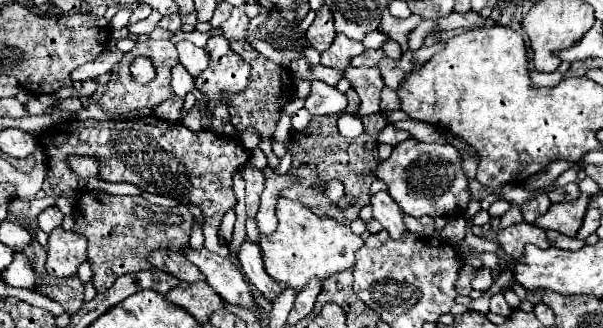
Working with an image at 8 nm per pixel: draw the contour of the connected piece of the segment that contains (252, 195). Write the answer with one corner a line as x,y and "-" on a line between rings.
247,162
247,166
243,166
243,178
247,182
247,214
249,218
253,218
257,214
259,208
259,196
263,192
263,178
261,178
261,170
257,170
255,166
251,166

